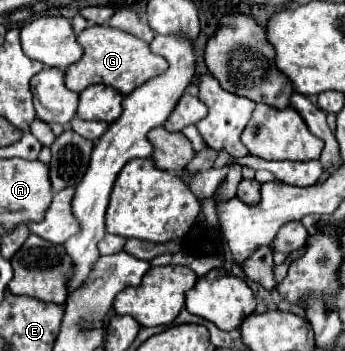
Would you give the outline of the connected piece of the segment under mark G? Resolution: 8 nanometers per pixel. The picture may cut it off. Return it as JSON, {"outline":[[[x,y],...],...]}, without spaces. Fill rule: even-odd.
{"outline":[[[88,26],[78,34],[78,42],[84,48],[84,56],[80,62],[66,68],[66,86],[74,92],[82,92],[92,84],[106,84],[122,92],[124,96],[130,94],[134,88],[142,86],[144,82],[164,74],[168,70],[168,62],[162,56],[150,52],[148,44],[124,30],[112,26]]]}

